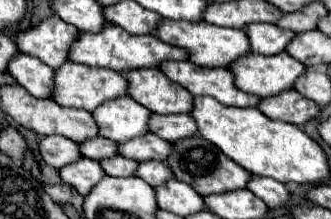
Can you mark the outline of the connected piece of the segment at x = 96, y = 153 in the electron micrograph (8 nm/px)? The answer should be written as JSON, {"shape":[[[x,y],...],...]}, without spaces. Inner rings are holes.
{"shape":[[[93,137],[93,139],[85,139],[83,143],[79,143],[79,153],[87,159],[95,159],[101,161],[105,157],[113,157],[117,155],[117,145],[111,139],[105,137]]]}

